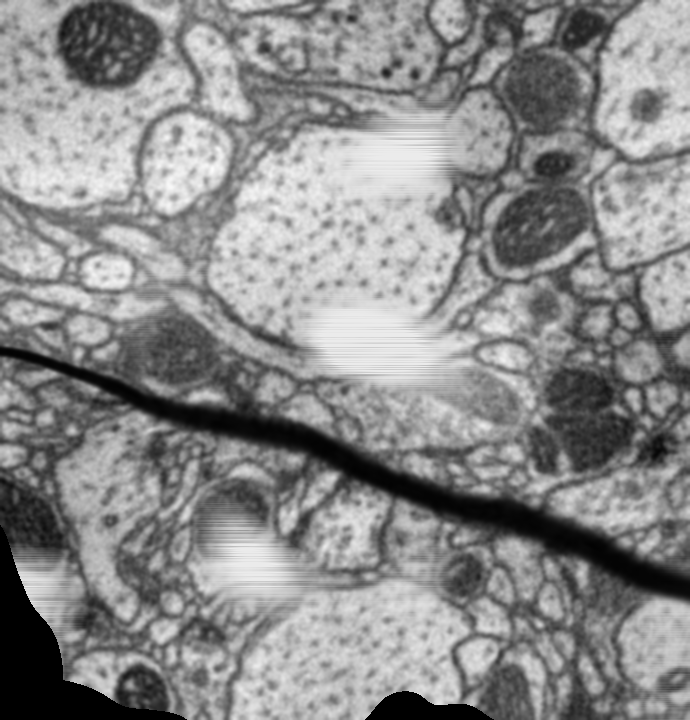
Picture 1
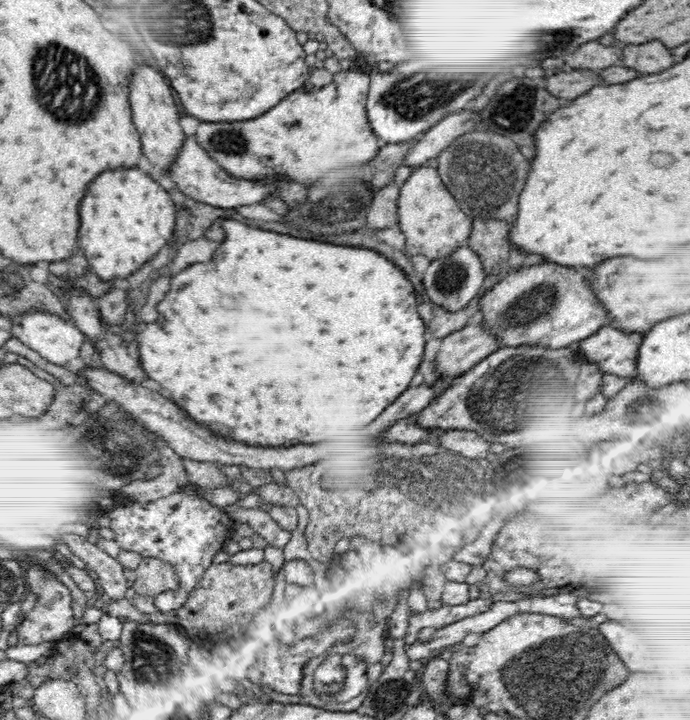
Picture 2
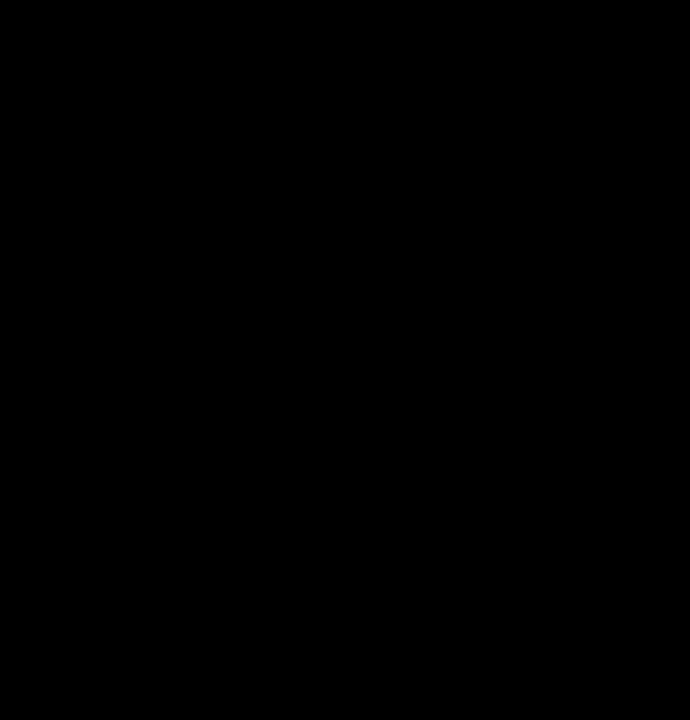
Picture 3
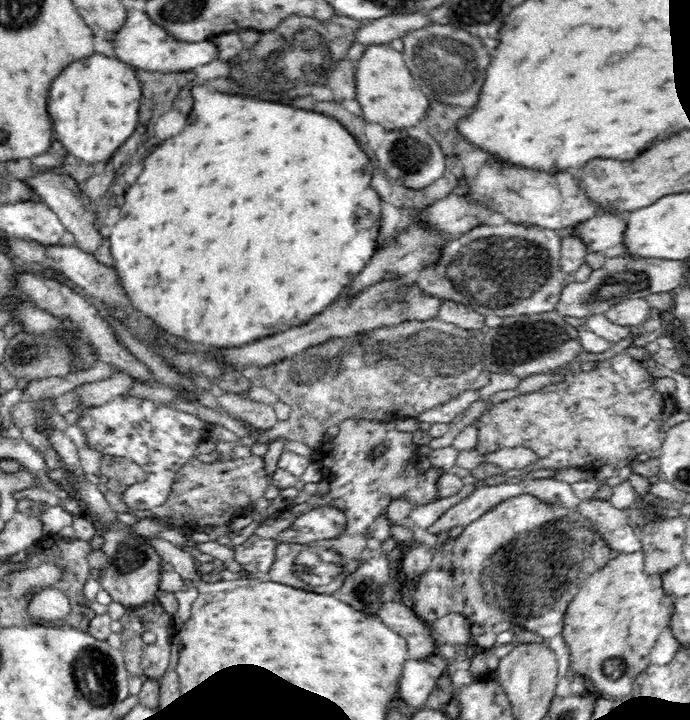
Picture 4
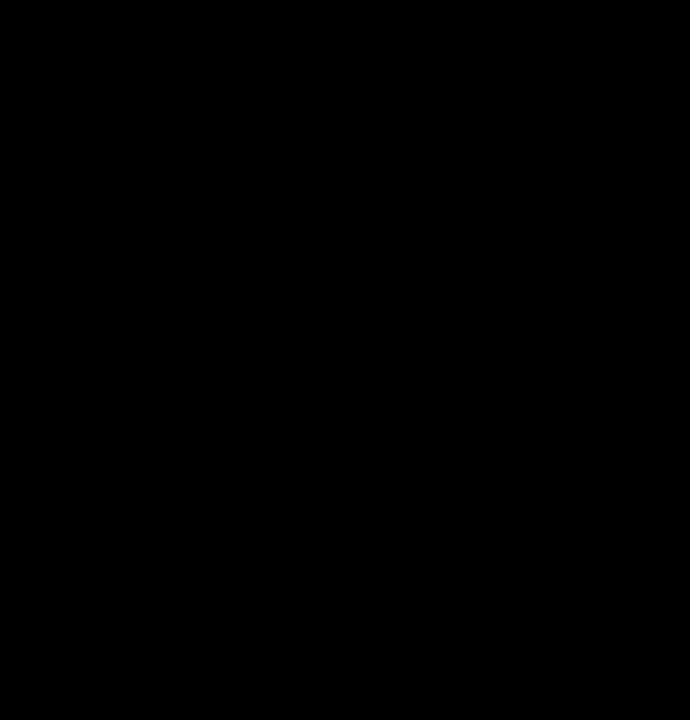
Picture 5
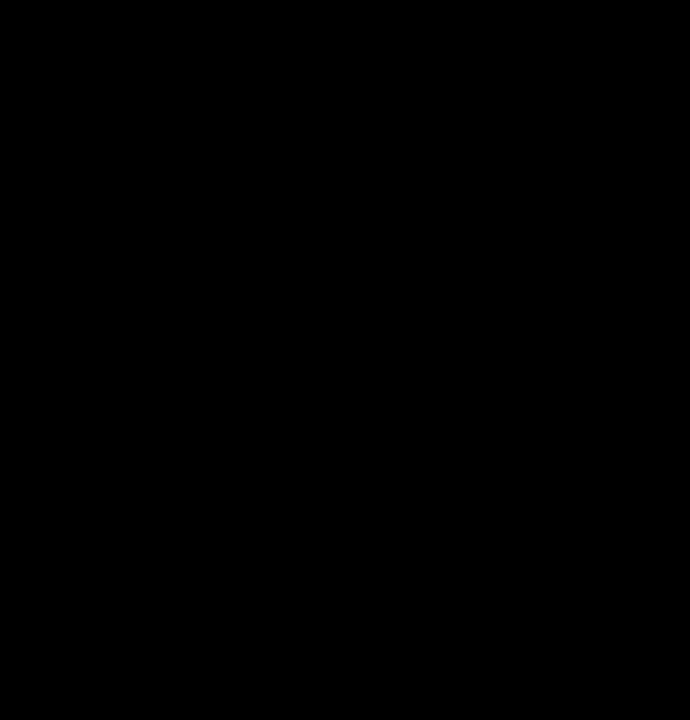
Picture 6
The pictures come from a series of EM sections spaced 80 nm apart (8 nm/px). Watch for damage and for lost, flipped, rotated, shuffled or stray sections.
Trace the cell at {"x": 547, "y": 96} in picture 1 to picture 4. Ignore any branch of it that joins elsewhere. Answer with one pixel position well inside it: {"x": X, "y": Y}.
{"x": 444, "y": 61}

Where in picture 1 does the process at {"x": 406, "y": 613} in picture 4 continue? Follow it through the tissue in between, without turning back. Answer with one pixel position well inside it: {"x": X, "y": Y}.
{"x": 489, "y": 618}

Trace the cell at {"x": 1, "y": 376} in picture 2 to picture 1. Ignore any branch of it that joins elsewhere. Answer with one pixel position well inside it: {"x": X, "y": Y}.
{"x": 83, "y": 330}

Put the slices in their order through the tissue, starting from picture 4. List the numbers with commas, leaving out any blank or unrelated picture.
4, 2, 1

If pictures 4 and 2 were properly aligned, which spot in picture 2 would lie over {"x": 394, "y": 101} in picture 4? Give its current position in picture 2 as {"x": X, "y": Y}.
{"x": 431, "y": 224}

